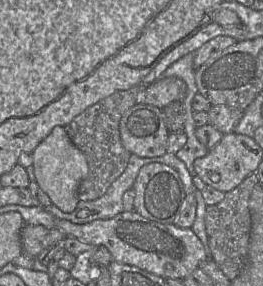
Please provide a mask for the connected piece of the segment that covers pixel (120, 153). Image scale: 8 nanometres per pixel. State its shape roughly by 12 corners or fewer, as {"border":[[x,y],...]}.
{"border":[[138,86],[115,92],[64,127],[86,156],[79,200],[100,198],[126,169],[123,114]]}

